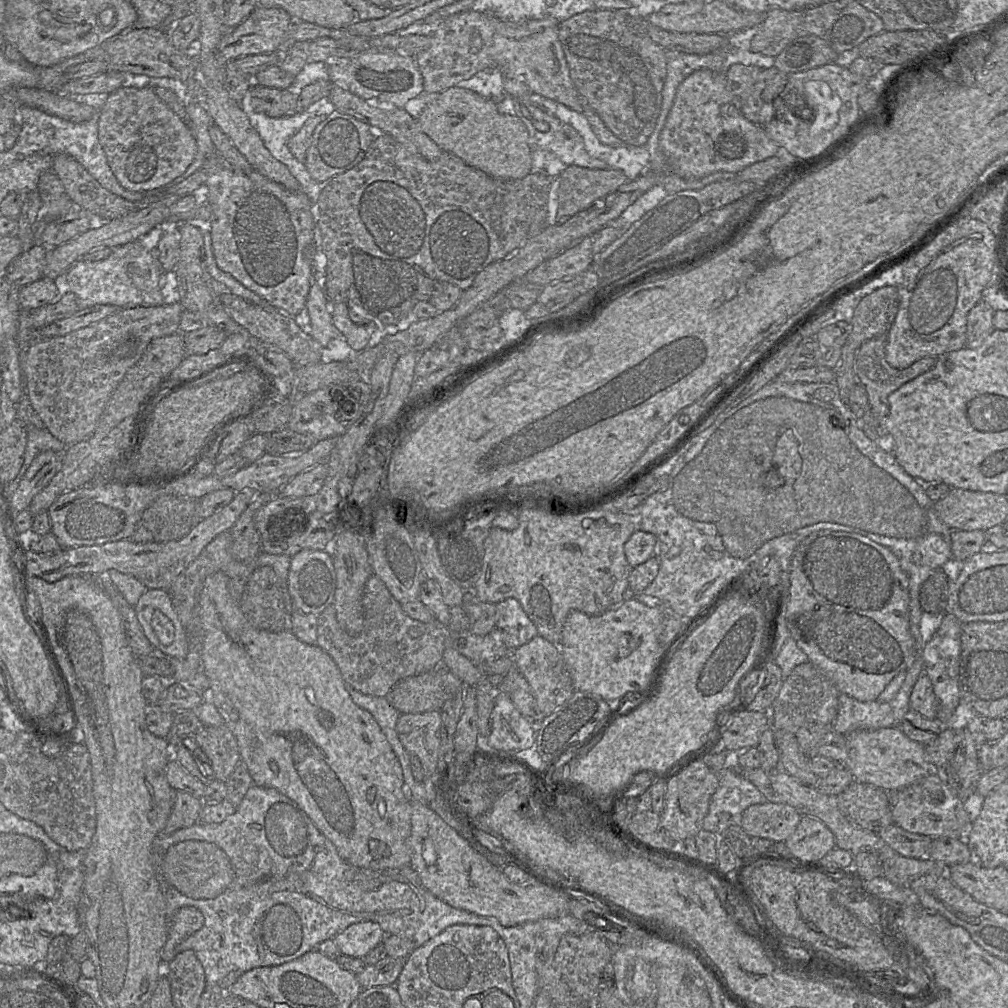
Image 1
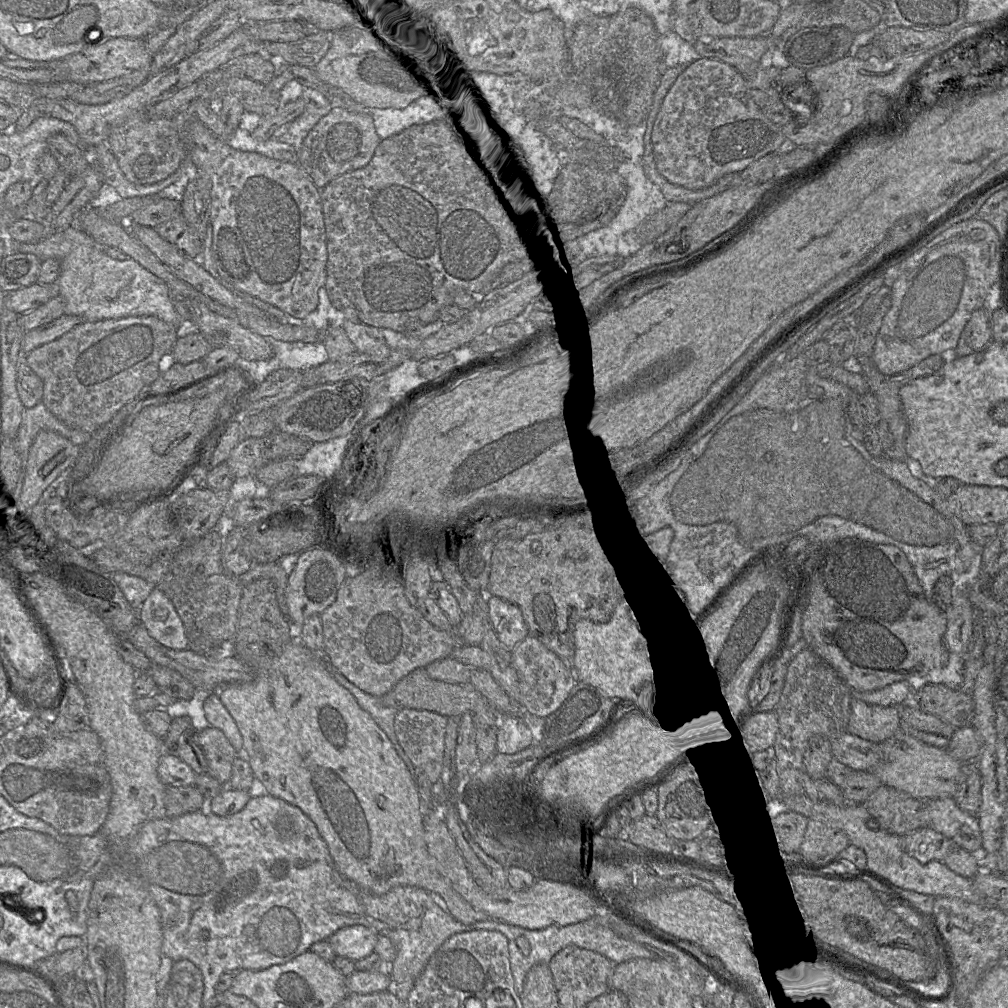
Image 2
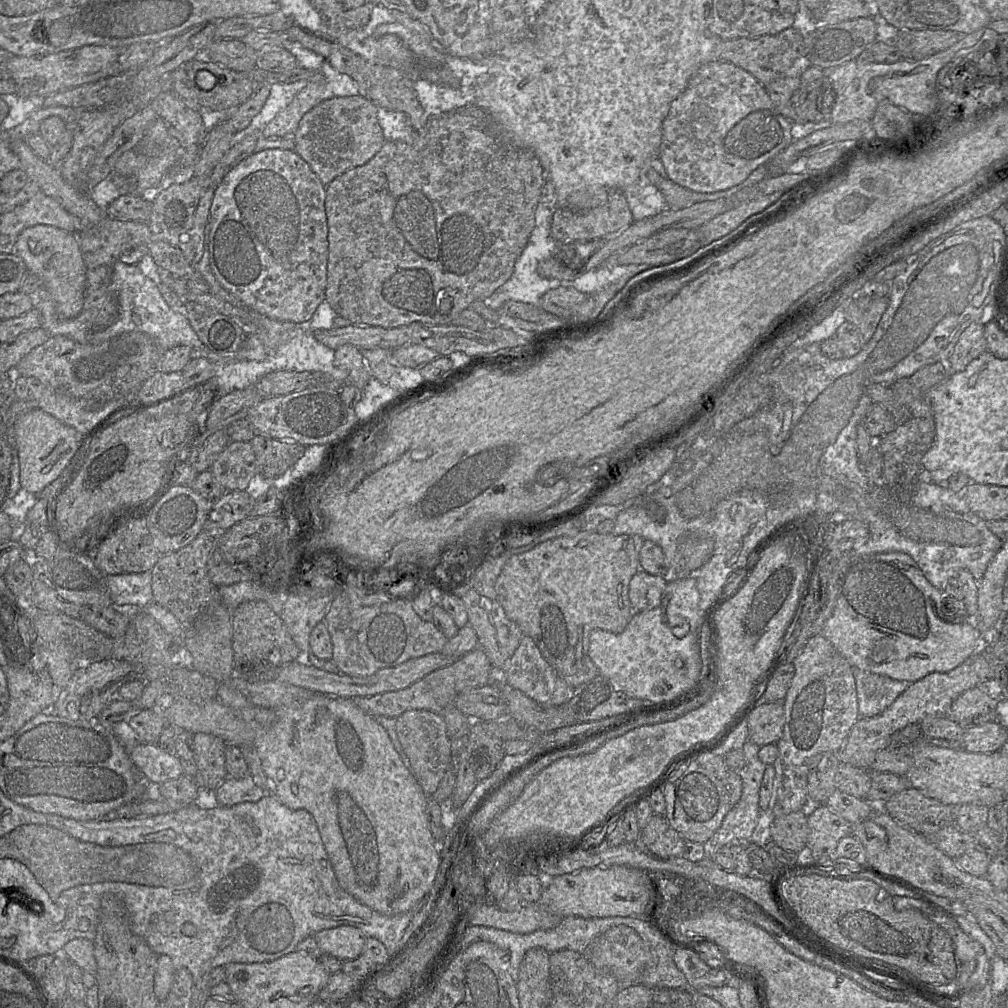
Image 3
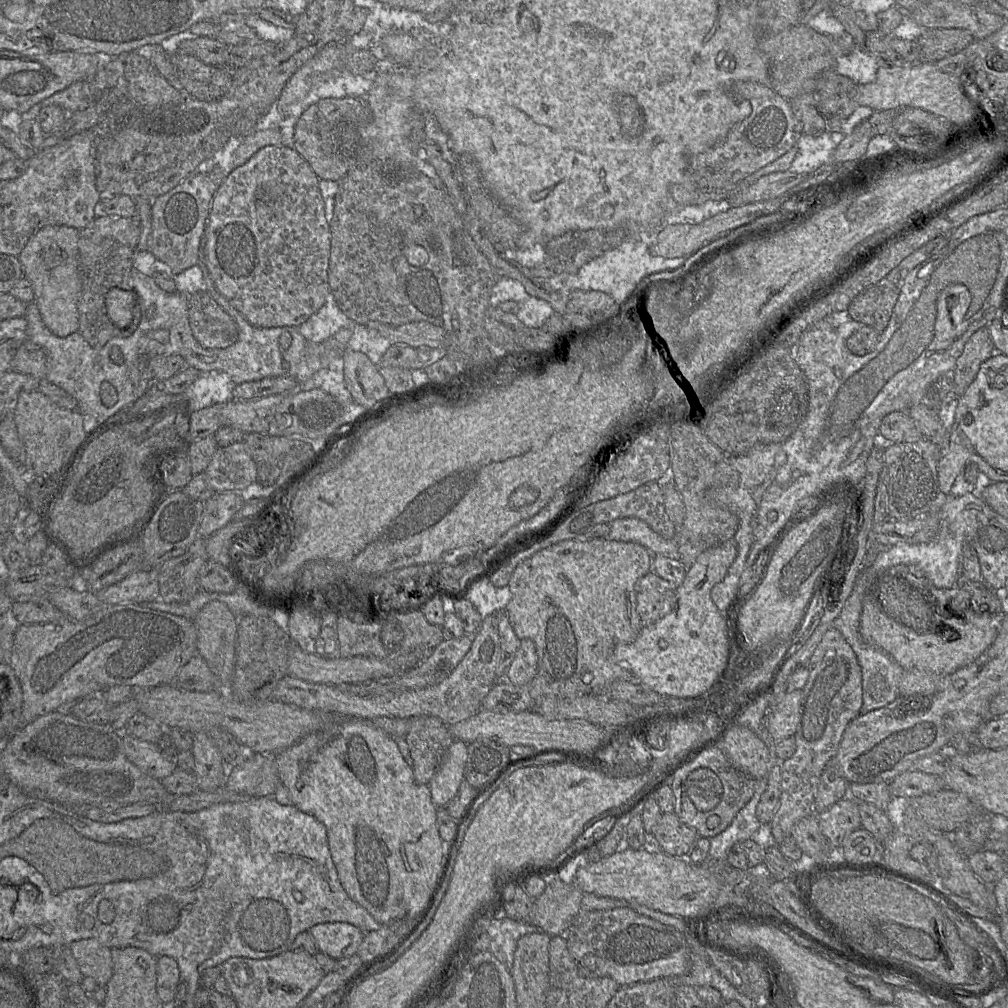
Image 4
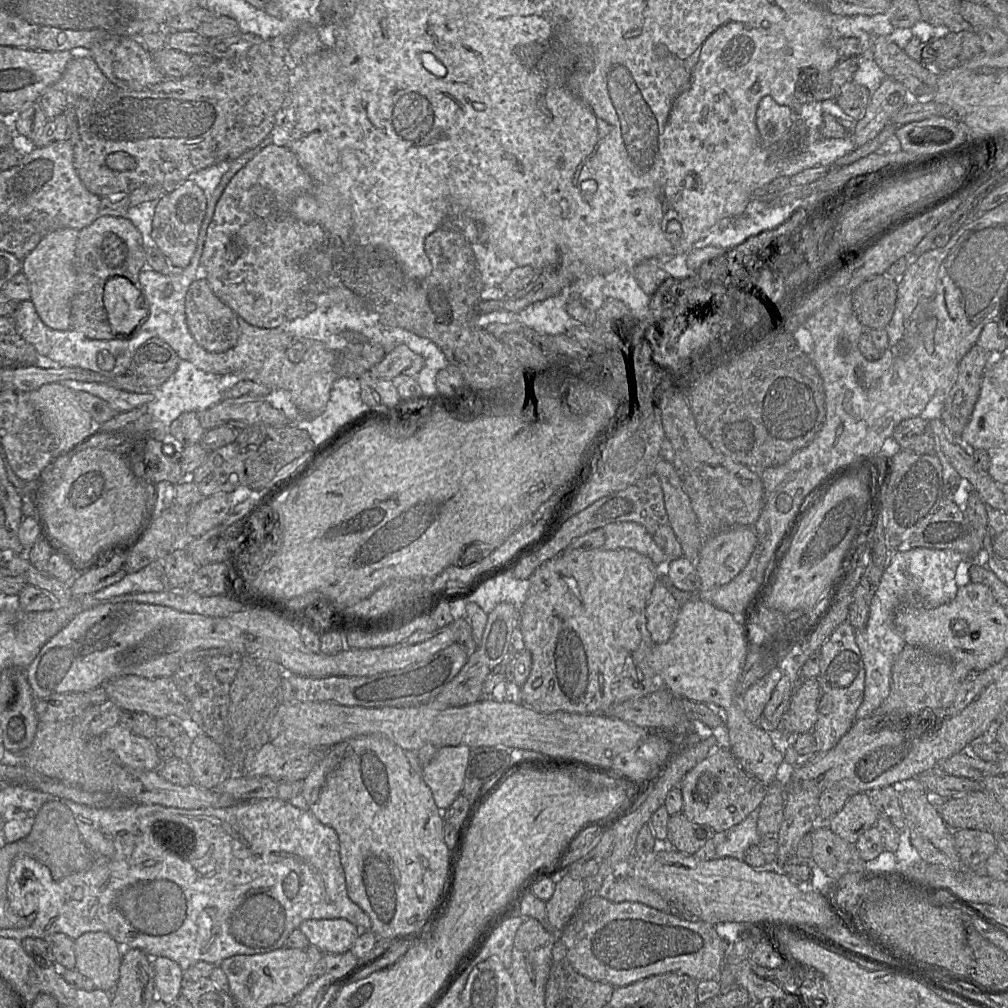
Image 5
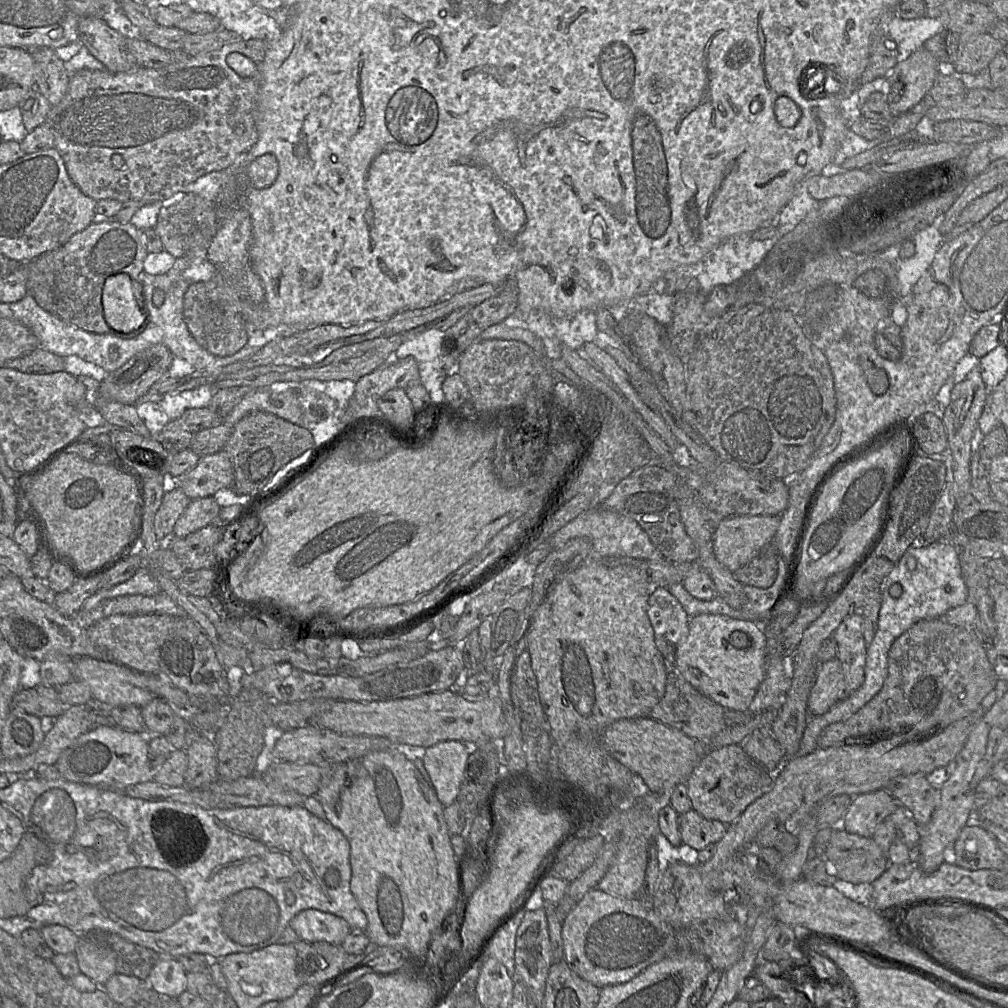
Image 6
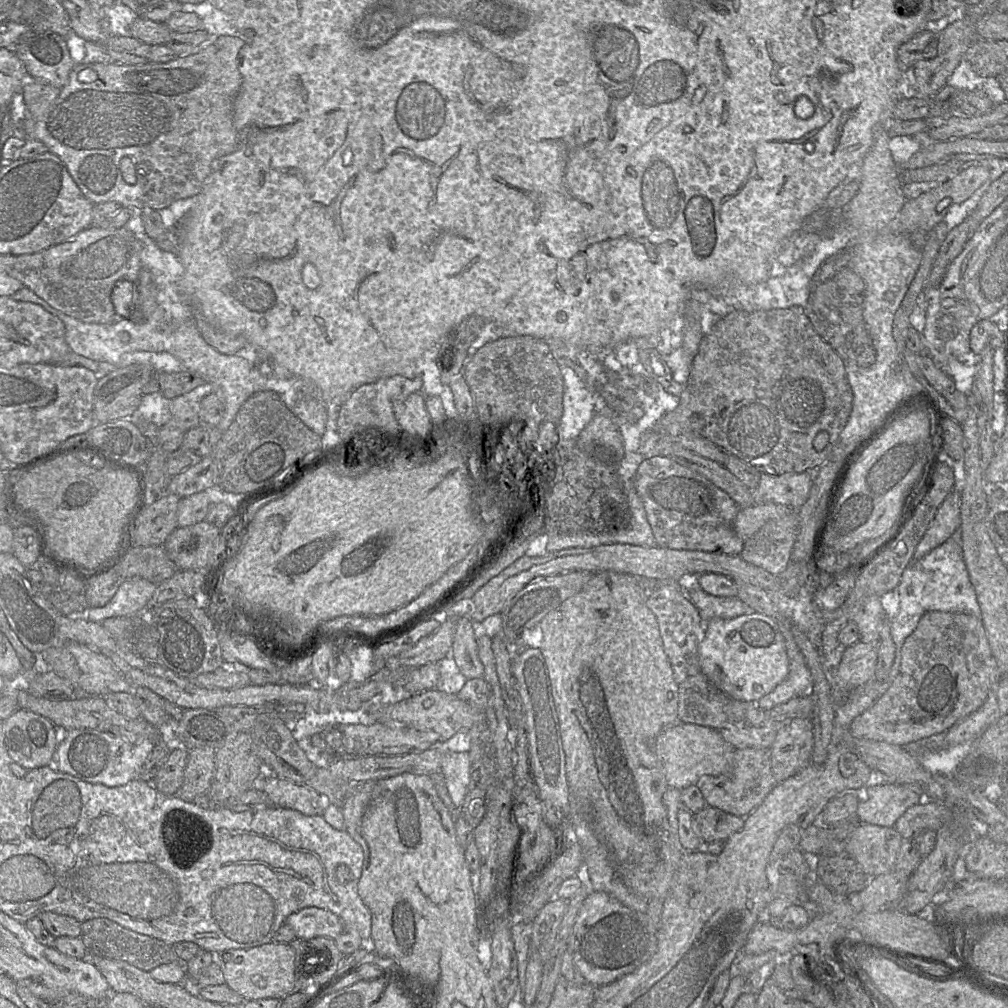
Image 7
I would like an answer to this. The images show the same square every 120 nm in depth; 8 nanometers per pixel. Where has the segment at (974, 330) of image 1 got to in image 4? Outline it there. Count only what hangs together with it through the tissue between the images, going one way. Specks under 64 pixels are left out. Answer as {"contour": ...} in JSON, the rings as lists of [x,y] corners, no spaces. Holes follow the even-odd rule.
{"contour":[[[986,326],[976,330],[964,345],[953,370],[953,392],[960,397],[974,380],[980,365],[991,357],[993,341]]]}

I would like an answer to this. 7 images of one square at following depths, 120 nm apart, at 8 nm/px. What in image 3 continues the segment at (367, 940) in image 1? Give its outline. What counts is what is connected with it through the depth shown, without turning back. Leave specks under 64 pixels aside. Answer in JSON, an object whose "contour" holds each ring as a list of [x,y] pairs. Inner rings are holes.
{"contour":[[[348,925],[322,930],[313,937],[323,954],[329,954],[342,962],[362,955],[367,939],[360,929]]]}

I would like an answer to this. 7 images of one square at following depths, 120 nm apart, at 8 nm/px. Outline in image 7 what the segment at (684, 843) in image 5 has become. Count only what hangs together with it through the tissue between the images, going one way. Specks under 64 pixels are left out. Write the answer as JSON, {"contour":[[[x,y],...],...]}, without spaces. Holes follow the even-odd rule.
{"contour":[[[708,806],[692,816],[693,830],[705,844],[725,842],[743,828],[744,822],[742,817]]]}

